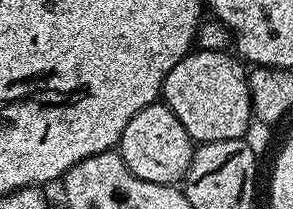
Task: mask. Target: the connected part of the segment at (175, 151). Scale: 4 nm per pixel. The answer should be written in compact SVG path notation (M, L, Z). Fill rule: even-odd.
M157 103L142 107L142 111L138 111L138 115L130 119L130 123L126 123L120 136L118 152L126 167L130 167L130 171L138 179L146 179L159 185L176 185L183 182L188 174L193 148L192 137L186 127L178 123L178 115L174 115L168 105Z

